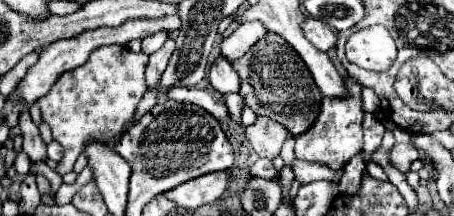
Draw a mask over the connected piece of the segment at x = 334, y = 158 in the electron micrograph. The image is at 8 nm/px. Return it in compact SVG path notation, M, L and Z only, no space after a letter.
M353 76L343 78L347 94L341 98L325 96L321 100L319 114L309 130L295 136L295 158L309 160L309 162L323 162L333 170L343 168L355 154L363 148L363 134L361 134L361 114L363 114L363 100L361 100L361 84Z

